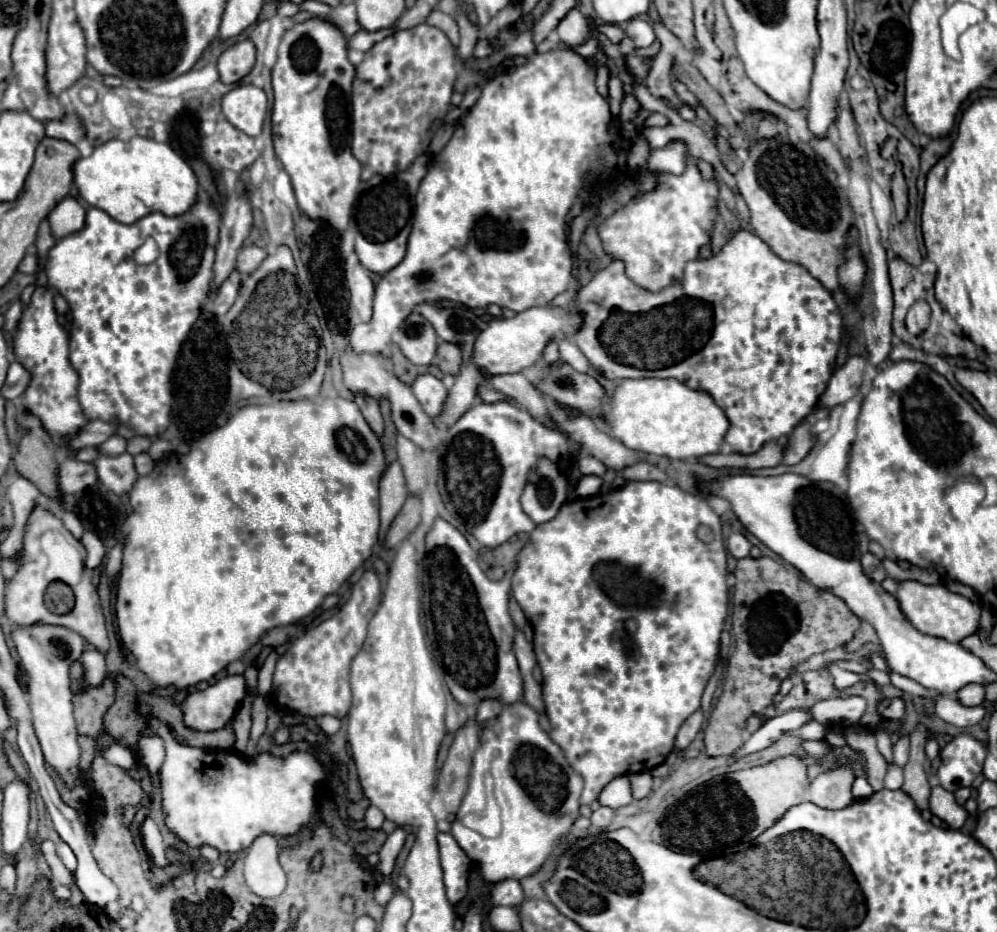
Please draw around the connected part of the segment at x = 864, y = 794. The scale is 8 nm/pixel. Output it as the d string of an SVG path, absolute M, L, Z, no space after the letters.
M857 778L857 780L853 782L853 796L855 796L857 800L869 798L871 794L873 794L873 790L871 790L871 786L869 786L869 782L867 782L865 778Z

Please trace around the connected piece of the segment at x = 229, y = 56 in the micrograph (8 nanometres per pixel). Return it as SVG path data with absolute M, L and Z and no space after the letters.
M239 40L231 48L227 48L219 60L217 60L217 70L221 74L221 82L225 84L235 84L243 76L251 72L255 64L255 46L251 40Z

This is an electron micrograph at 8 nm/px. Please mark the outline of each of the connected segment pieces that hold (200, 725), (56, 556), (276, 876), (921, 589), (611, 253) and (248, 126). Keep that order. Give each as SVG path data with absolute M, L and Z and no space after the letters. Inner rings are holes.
M225 676L223 680L207 686L205 690L191 692L179 706L183 712L185 726L211 732L225 728L227 722L235 716L239 704L247 696L245 676Z
M39 504L33 506L27 518L19 562L21 562L21 568L17 570L13 578L7 580L7 588L5 588L5 616L9 618L9 622L21 624L21 626L29 626L29 624L65 626L81 634L85 640L89 640L99 652L107 652L109 638L107 638L105 618L99 606L97 590L91 582L91 572L85 568L85 548L63 526L63 520L57 514L53 514L51 510ZM53 580L61 580L73 588L75 608L69 614L63 614L63 616L51 614L43 604L43 592Z
M261 834L245 852L245 882L261 898L275 898L285 890L285 872L279 864L279 844L271 834Z
M905 580L905 582L899 582L899 590L897 590L895 596L901 604L903 614L923 634L945 638L949 642L961 642L963 638L981 630L981 626L979 626L979 618L981 618L979 606L973 604L969 598L965 598L961 594L949 592L943 584L925 586L925 584L915 582L915 580Z
M689 154L689 164L681 176L665 176L659 172L659 182L651 192L633 196L623 208L613 212L597 226L605 254L611 260L623 260L627 276L649 292L681 282L685 262L695 260L699 250L711 242L717 220L719 182L703 178L697 168L697 158Z
M239 84L221 98L223 116L247 136L261 134L267 114L267 96L253 84Z

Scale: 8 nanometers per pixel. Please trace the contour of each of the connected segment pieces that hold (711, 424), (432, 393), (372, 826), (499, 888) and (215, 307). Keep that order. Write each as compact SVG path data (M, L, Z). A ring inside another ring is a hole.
M641 378L641 380L623 380L617 386L615 396L611 398L611 408L605 414L605 422L611 428L611 434L621 440L627 448L635 452L649 452L657 456L667 456L671 460L687 460L687 458L701 458L705 454L717 454L723 446L725 432L729 428L729 420L725 412L715 404L713 396L707 392L691 390L683 382L675 378Z
M419 374L411 390L427 416L435 418L441 412L443 402L447 398L447 388L439 378L435 378L433 374Z
M369 806L367 808L367 812L365 812L365 826L369 830L379 830L383 820L385 820L385 816L383 816L383 812L377 806Z
M501 880L491 890L491 900L495 906L521 906L525 902L525 892L519 880Z
M233 272L233 274L223 282L223 286L219 288L217 298L215 298L213 304L211 304L211 312L213 312L215 316L225 314L225 312L233 306L235 298L237 298L237 292L239 292L239 286L241 286L241 274L239 274L239 272Z

